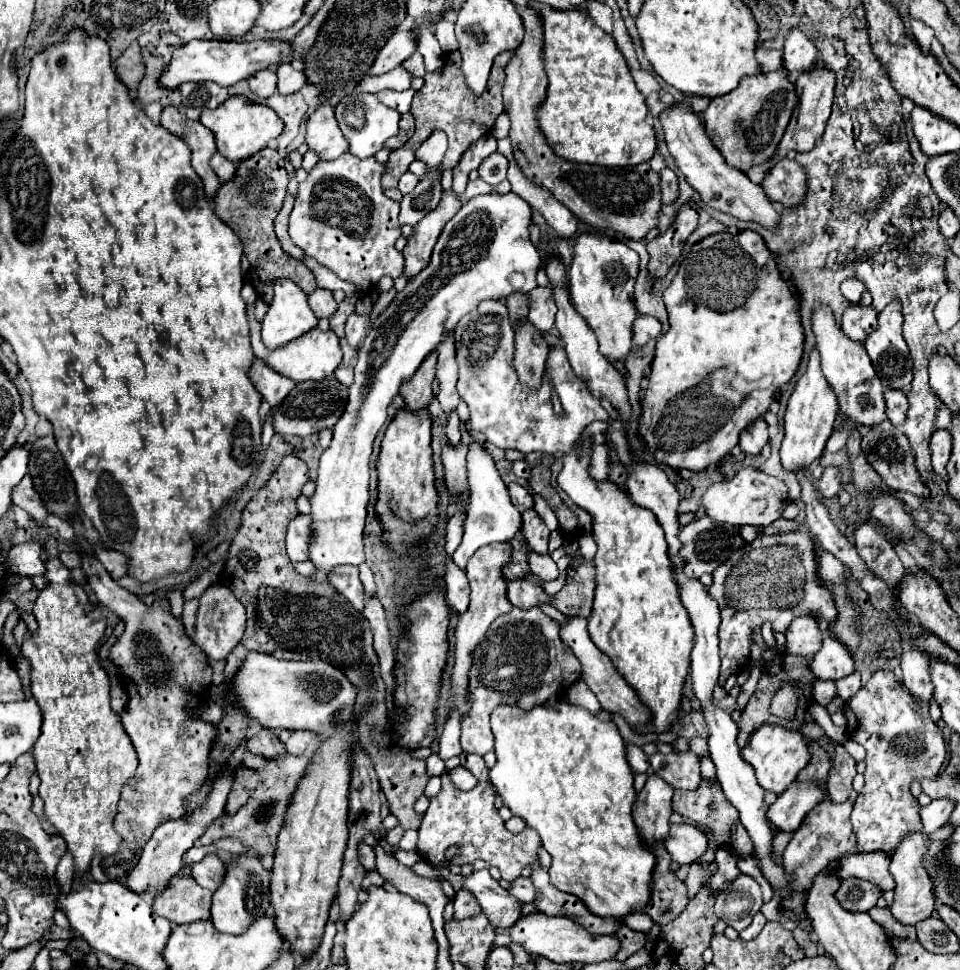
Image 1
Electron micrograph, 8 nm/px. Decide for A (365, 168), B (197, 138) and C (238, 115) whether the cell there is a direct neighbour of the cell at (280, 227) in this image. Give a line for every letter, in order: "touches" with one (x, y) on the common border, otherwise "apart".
A: touches (288, 230)
B: apart
C: apart

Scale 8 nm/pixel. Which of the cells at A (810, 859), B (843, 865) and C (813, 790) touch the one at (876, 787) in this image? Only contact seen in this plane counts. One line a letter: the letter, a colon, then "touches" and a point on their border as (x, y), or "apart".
A: touches (852, 825)
B: touches (873, 851)
C: apart

